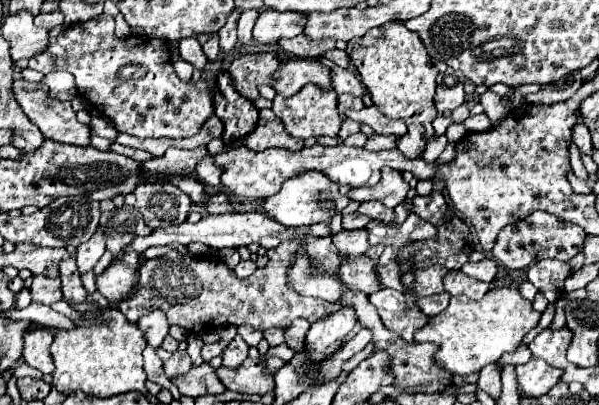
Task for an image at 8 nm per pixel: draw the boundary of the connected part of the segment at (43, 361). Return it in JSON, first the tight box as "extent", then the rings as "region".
{"extent":[23,329,53,373],"region":[[[33,329],[25,335],[23,359],[27,365],[39,369],[41,373],[53,371],[53,359],[49,353],[49,345],[53,343],[53,333],[49,329]]]}

